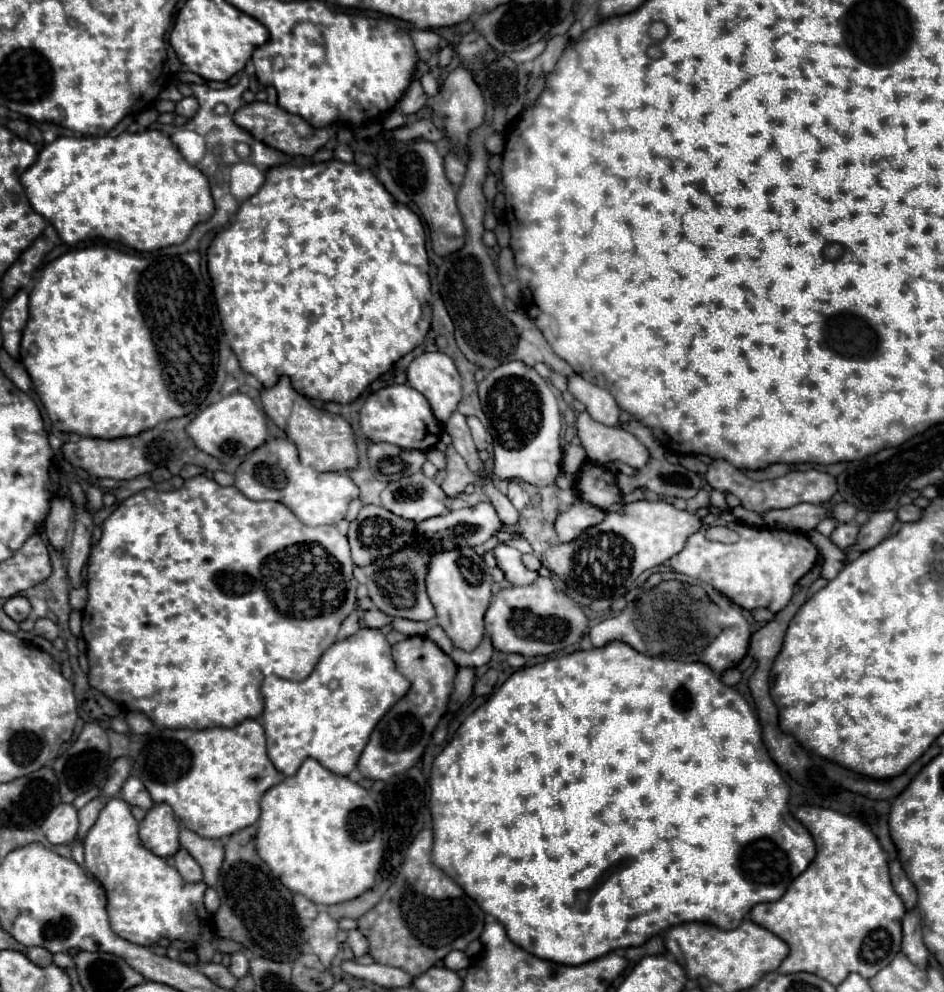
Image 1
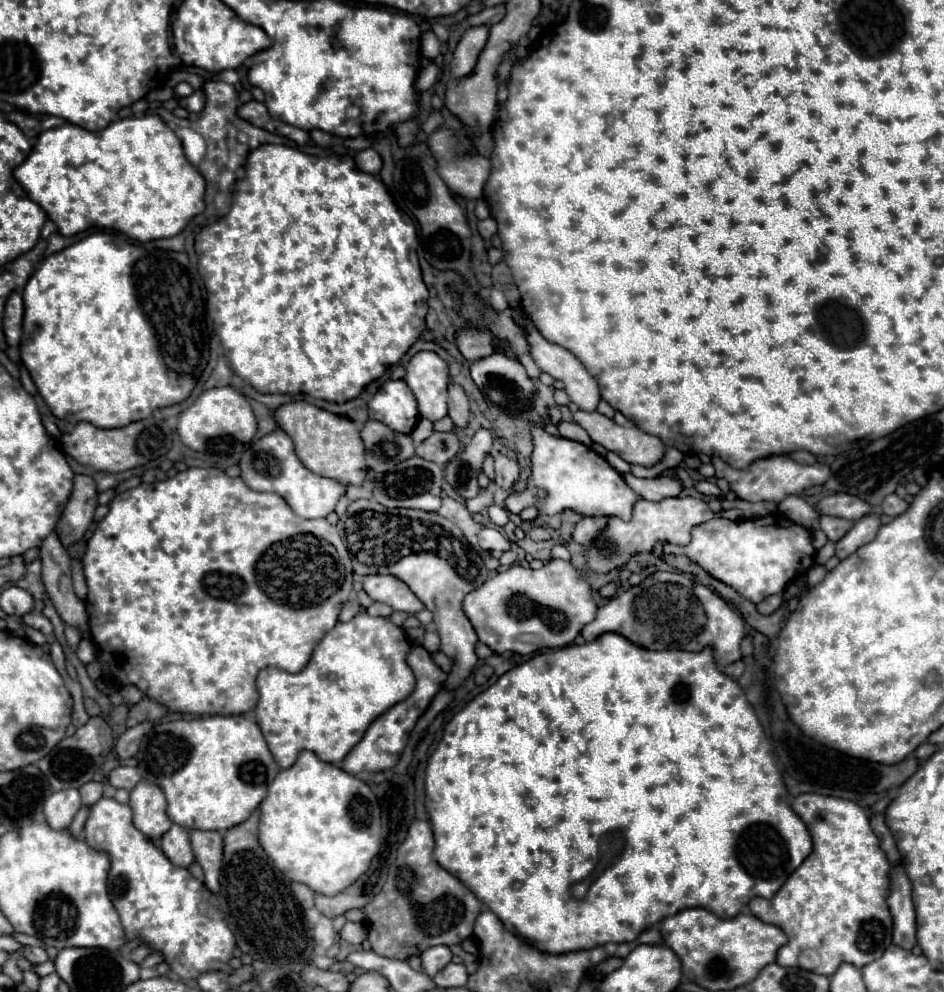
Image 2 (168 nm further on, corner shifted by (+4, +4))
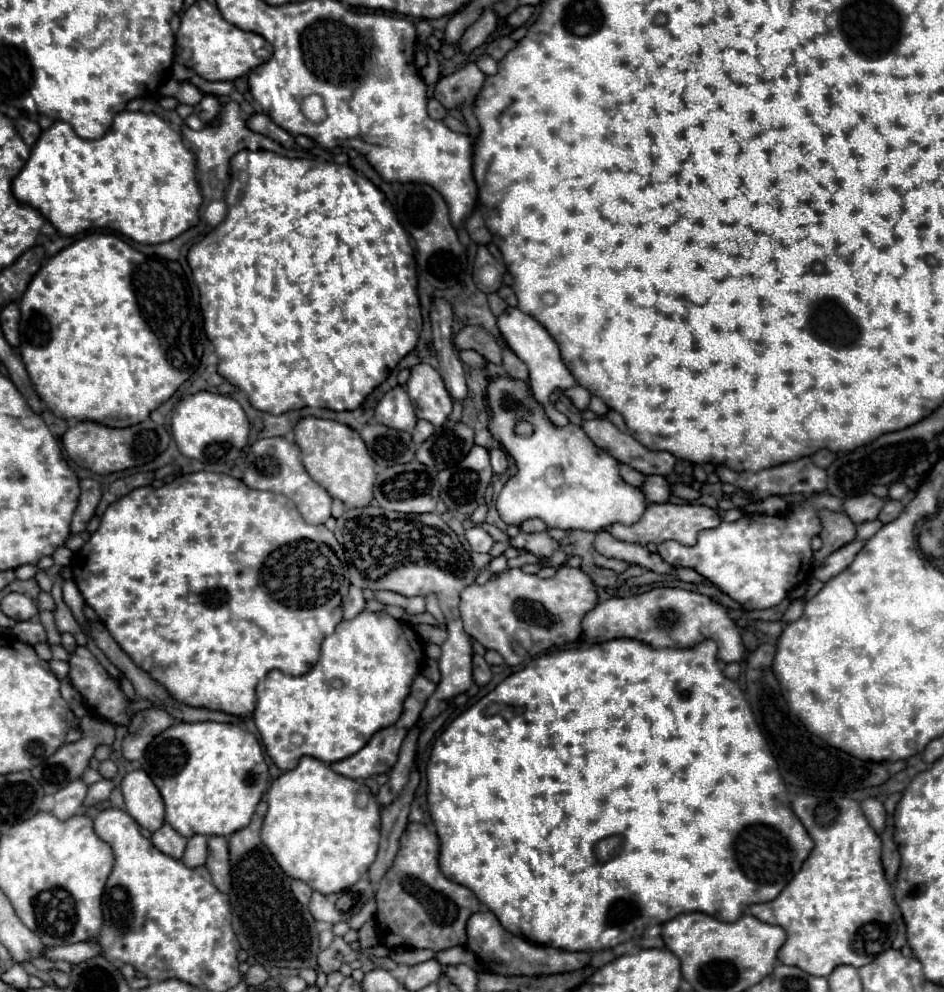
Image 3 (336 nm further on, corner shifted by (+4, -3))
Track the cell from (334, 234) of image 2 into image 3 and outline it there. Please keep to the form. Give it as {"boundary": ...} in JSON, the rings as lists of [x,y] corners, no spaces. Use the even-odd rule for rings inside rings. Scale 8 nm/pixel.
{"boundary":[[[241,150],[231,158],[231,178],[247,178],[247,182],[231,182],[227,194],[227,218],[199,244],[195,244],[187,254],[187,262],[191,266],[195,284],[201,294],[205,334],[215,346],[215,354],[219,356],[219,374],[233,386],[241,388],[249,396],[253,408],[275,416],[289,410],[301,410],[305,406],[329,408],[335,412],[359,408],[361,402],[389,376],[397,362],[415,348],[419,328],[423,324],[419,298],[415,292],[417,274],[413,266],[413,248],[409,244],[407,232],[401,228],[397,218],[393,220],[393,208],[389,200],[383,196],[383,192],[375,188],[375,184],[365,176],[357,174],[355,182],[355,170],[349,166],[305,158],[285,158],[267,150]]]}

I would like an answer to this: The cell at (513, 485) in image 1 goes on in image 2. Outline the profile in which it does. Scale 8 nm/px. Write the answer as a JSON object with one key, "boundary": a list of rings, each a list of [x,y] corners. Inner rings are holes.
{"boundary":[[[493,453],[493,457],[495,457],[495,479],[493,481],[503,489],[513,489],[513,485],[519,479],[517,463],[499,453]]]}

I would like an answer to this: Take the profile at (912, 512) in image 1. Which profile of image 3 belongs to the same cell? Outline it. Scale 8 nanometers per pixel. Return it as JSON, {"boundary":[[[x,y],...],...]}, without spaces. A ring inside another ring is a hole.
{"boundary":[[[887,500],[887,504],[879,512],[879,520],[881,522],[891,522],[901,514],[901,510],[903,510],[903,504],[899,500]]]}

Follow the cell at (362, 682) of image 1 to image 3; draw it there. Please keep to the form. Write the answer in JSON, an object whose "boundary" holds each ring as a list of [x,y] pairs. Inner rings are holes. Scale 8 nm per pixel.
{"boundary":[[[363,610],[355,618],[341,620],[337,624],[335,632],[323,640],[319,662],[307,674],[289,676],[281,670],[271,670],[257,684],[253,720],[269,758],[277,764],[277,768],[293,770],[301,756],[313,756],[327,764],[339,762],[359,752],[375,732],[393,726],[403,712],[403,700],[407,698],[411,682],[419,672],[419,646],[423,646],[423,640],[409,624],[395,620],[385,612]]]}

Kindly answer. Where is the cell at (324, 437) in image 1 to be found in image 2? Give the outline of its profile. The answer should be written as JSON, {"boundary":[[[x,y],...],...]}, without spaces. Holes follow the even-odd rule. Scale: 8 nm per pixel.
{"boundary":[[[291,401],[275,411],[275,421],[293,439],[295,453],[307,469],[321,477],[337,479],[343,485],[361,485],[365,481],[365,449],[351,419],[323,411],[307,401]]]}

